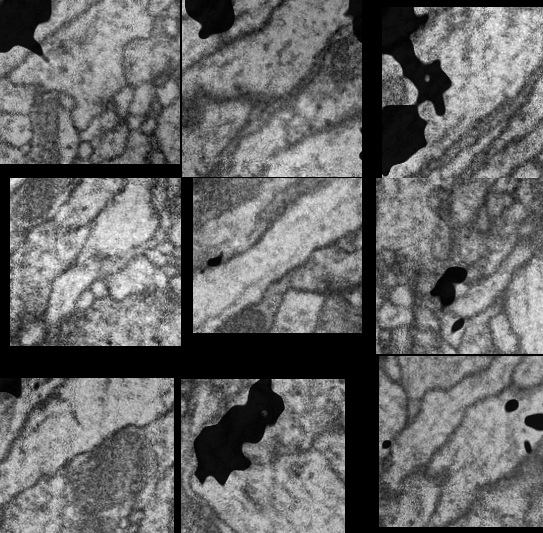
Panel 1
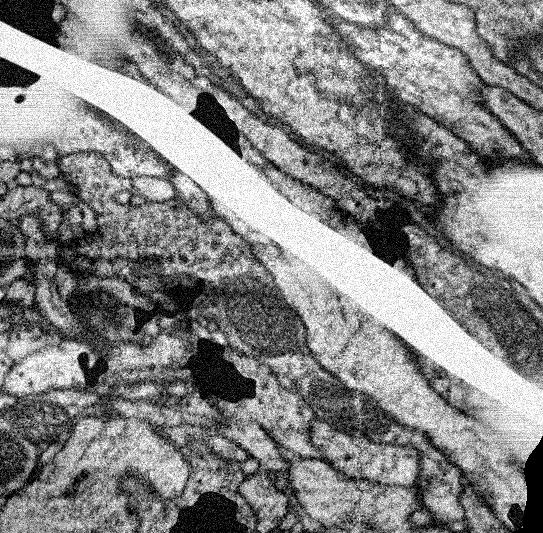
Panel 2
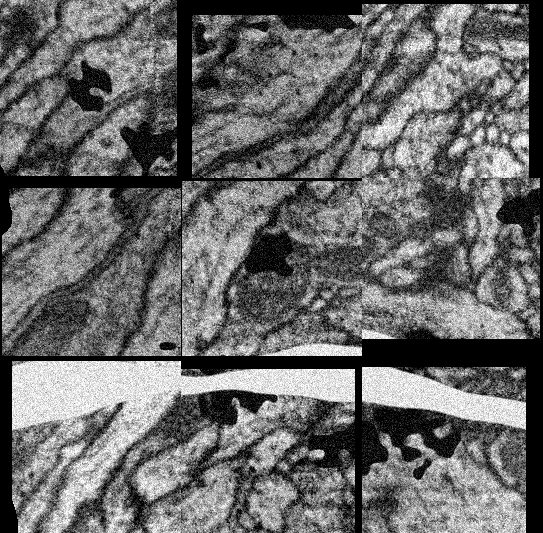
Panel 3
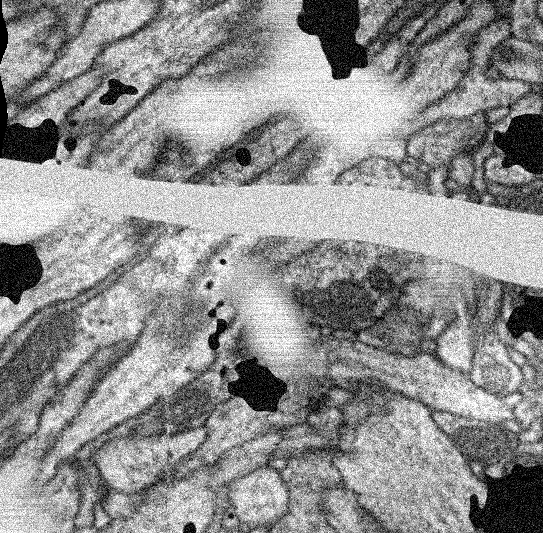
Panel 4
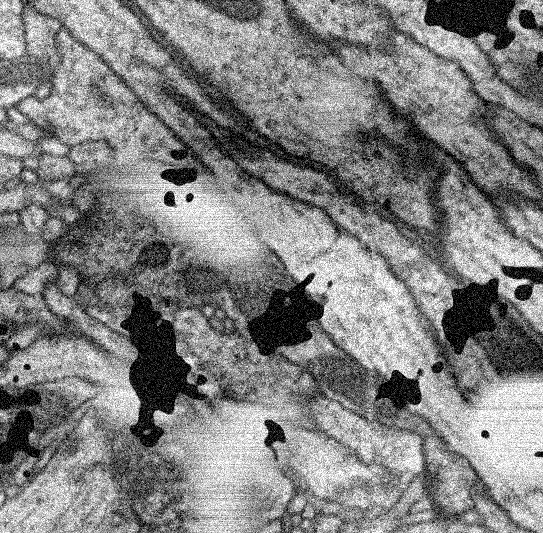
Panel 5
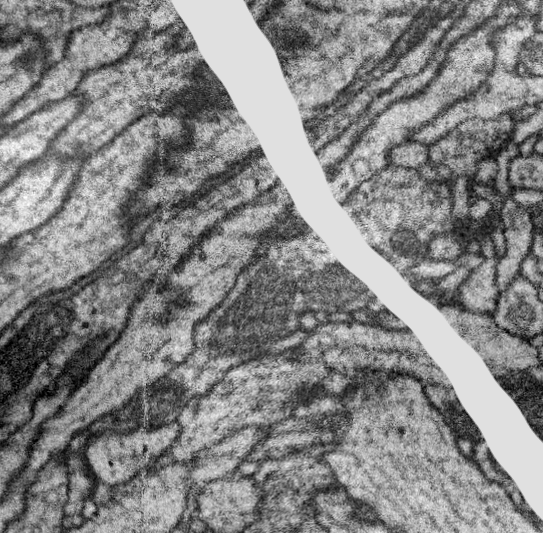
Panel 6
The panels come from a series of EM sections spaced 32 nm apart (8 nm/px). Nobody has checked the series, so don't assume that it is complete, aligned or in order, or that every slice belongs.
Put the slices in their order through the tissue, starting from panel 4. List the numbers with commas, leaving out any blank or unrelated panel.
4, 6, 3, 2, 1, 5

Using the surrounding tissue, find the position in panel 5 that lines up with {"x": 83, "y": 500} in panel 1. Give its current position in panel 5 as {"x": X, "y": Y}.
{"x": 237, "y": 271}

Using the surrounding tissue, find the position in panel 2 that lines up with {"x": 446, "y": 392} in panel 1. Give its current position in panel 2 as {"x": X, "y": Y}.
{"x": 475, "y": 27}

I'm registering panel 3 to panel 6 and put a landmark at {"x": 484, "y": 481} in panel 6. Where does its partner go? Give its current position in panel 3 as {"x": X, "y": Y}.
{"x": 498, "y": 483}

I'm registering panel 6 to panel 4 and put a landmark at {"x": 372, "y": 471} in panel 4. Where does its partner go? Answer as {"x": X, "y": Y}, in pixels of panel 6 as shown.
{"x": 366, "y": 460}

